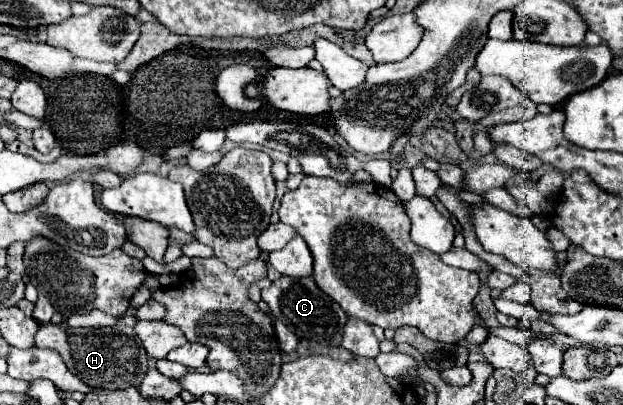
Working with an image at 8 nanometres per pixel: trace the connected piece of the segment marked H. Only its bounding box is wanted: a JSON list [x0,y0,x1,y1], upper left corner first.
[34,315,148,389]

